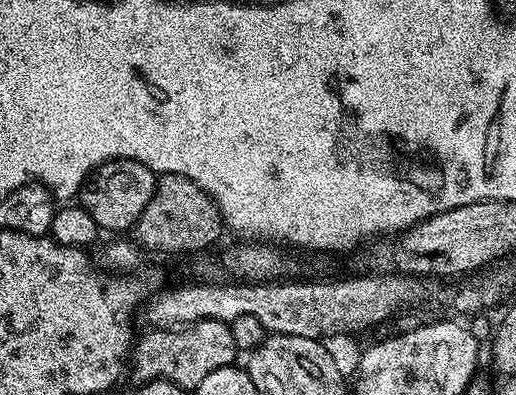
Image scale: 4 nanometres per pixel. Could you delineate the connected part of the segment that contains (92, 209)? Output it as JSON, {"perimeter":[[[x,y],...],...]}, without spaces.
{"perimeter":[[[110,160],[88,175],[79,187],[77,203],[84,208],[97,222],[97,226],[104,232],[123,234],[126,230],[134,229],[135,223],[141,218],[141,210],[149,206],[149,198],[155,193],[157,174],[149,166],[136,160]]]}

